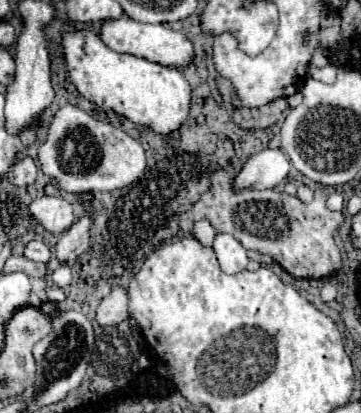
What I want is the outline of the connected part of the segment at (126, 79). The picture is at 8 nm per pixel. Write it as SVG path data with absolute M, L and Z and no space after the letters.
M92 30L64 32L62 48L72 84L86 100L94 102L96 106L114 110L134 124L152 128L156 134L170 134L188 120L192 88L186 82L182 70L160 66L132 54L118 54L110 50Z

